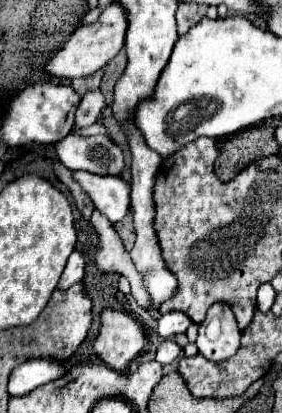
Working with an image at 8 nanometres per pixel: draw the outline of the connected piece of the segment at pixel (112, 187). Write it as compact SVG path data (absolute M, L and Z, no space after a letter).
M75 171L73 179L81 185L85 195L93 201L95 209L99 209L99 213L105 215L111 223L117 223L125 217L131 203L129 199L131 187L121 177Z

